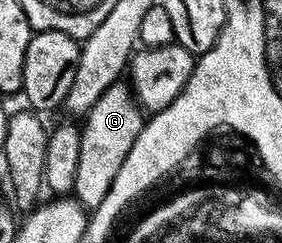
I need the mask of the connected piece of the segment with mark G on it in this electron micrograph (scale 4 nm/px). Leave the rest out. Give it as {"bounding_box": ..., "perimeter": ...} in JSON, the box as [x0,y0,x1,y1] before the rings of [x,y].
{"bounding_box":[72,83,146,210],"perimeter":[[[128,83],[112,84],[103,90],[103,94],[99,94],[99,102],[91,106],[80,125],[79,170],[73,183],[72,195],[82,208],[92,210],[103,202],[103,198],[107,198],[107,190],[115,174],[119,174],[119,166],[123,166],[131,146],[135,146],[135,138],[139,138],[146,119],[146,113]]]}

